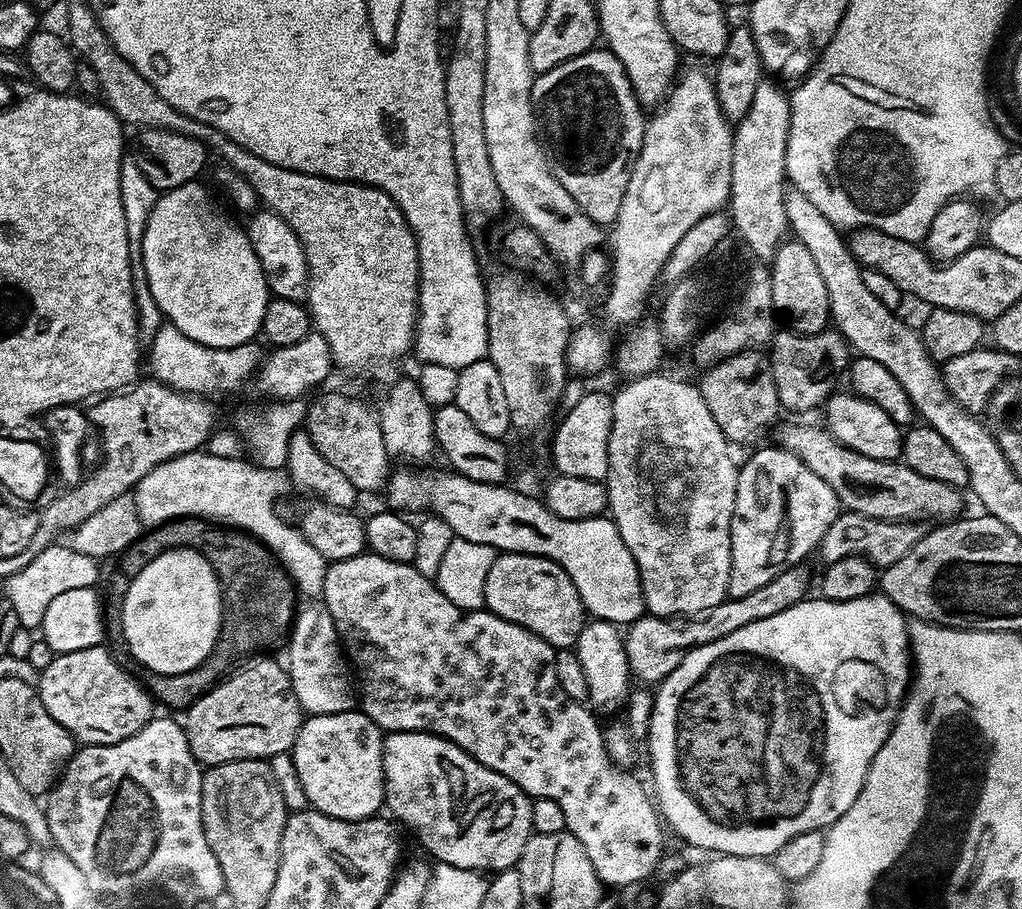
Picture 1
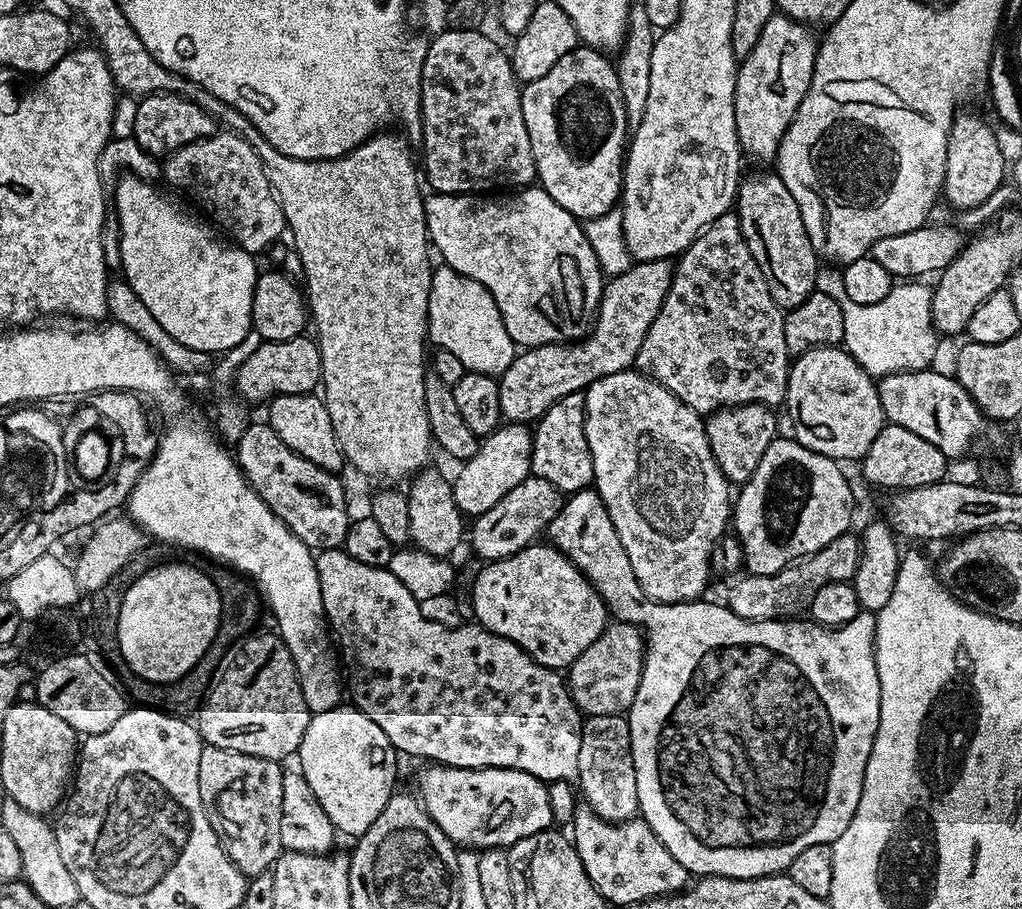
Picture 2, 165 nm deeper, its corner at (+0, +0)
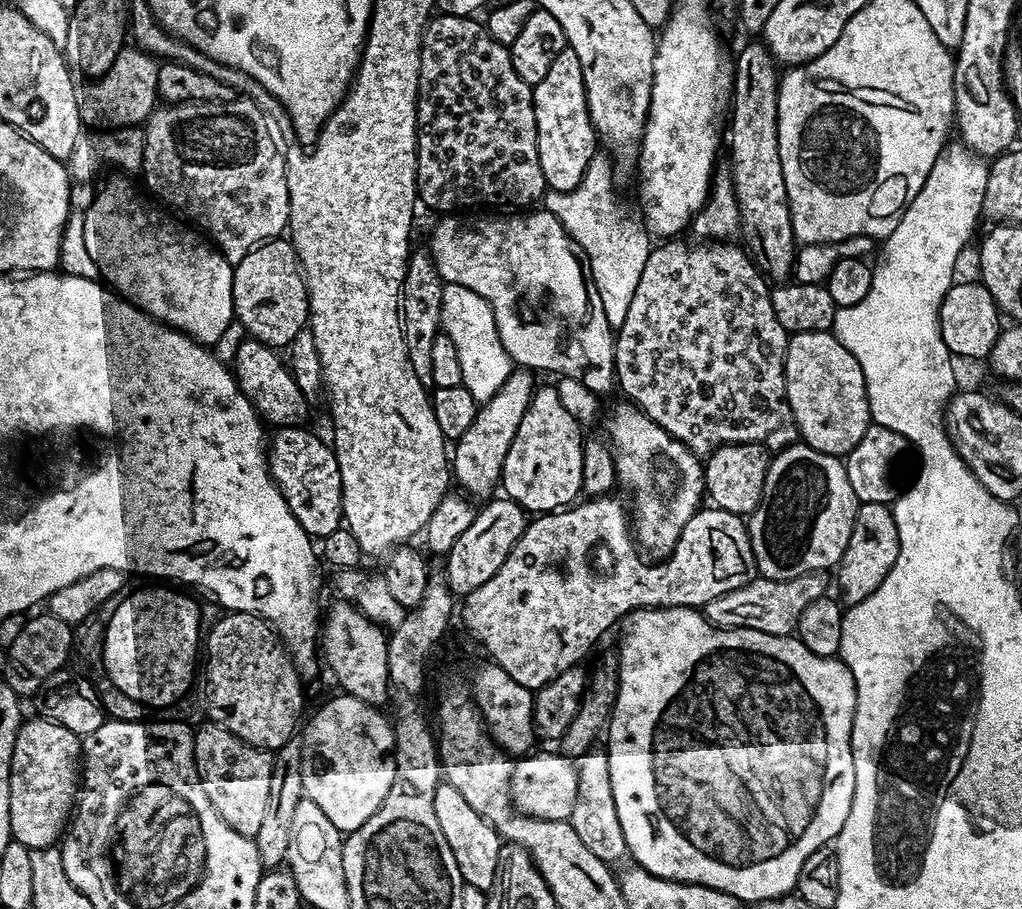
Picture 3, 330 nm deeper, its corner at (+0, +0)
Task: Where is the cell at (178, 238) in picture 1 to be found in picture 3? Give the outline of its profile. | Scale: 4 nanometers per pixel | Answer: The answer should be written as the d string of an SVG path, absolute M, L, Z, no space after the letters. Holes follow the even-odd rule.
M116 174L113 180L106 181L97 190L92 205L83 209L86 250L90 253L90 258L94 258L101 277L119 295L148 313L153 320L185 332L190 339L198 341L199 344L216 346L212 344L218 343L227 334L228 327L234 324L233 264L220 253L219 248L202 238L199 231L191 227L183 228L175 215L169 214L151 199L143 200L140 197L141 189L136 189L128 180L131 179L127 175Z

